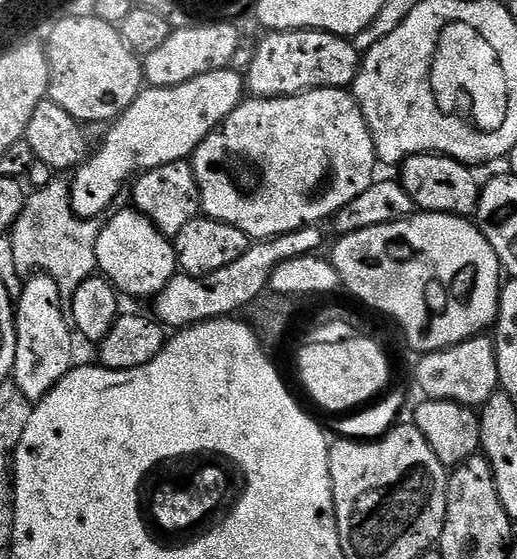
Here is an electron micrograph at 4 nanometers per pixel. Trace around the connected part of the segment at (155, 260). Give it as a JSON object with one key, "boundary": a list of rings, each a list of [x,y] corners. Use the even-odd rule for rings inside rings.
{"boundary":[[[127,206],[120,212],[112,211],[106,217],[105,223],[99,229],[97,238],[98,271],[124,297],[148,296],[154,298],[167,283],[177,275],[179,259],[175,253],[174,243],[149,218]],[[112,215],[112,216],[111,216]],[[111,216],[111,217],[110,217]],[[127,295],[127,296],[126,296]]]}

